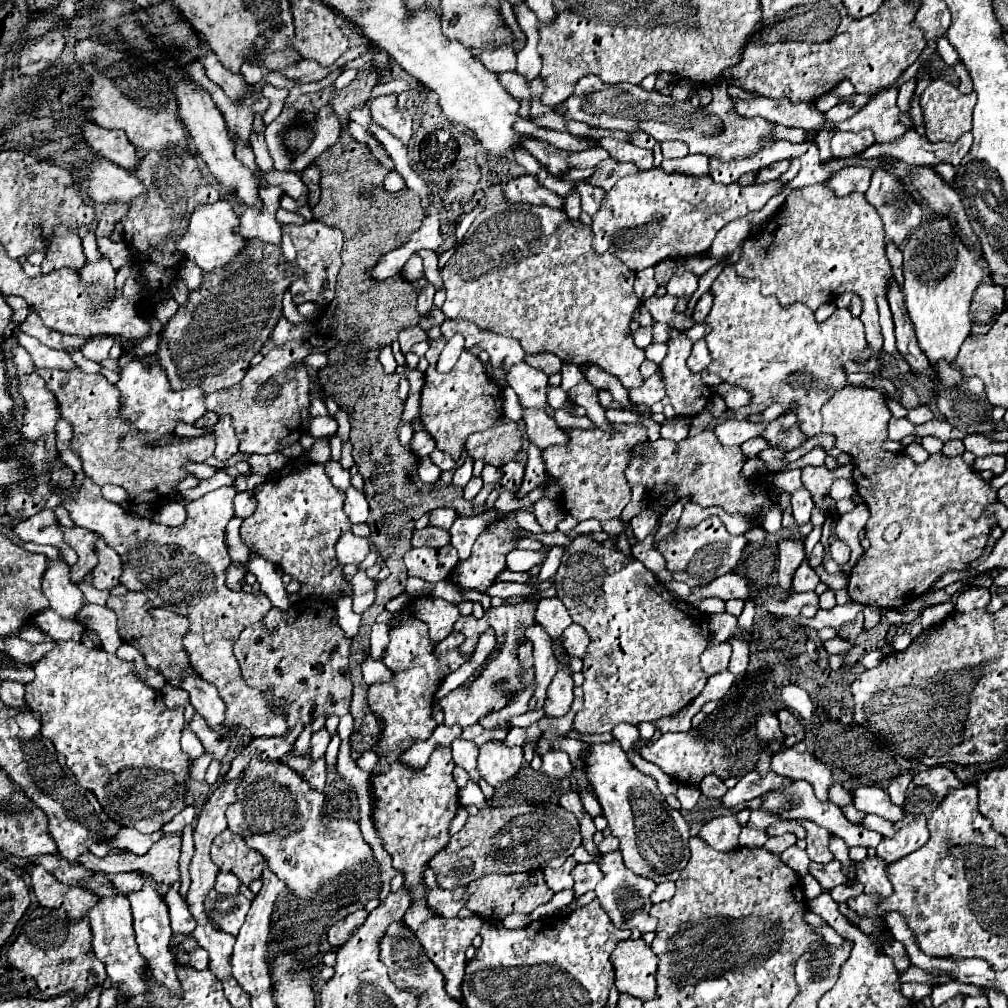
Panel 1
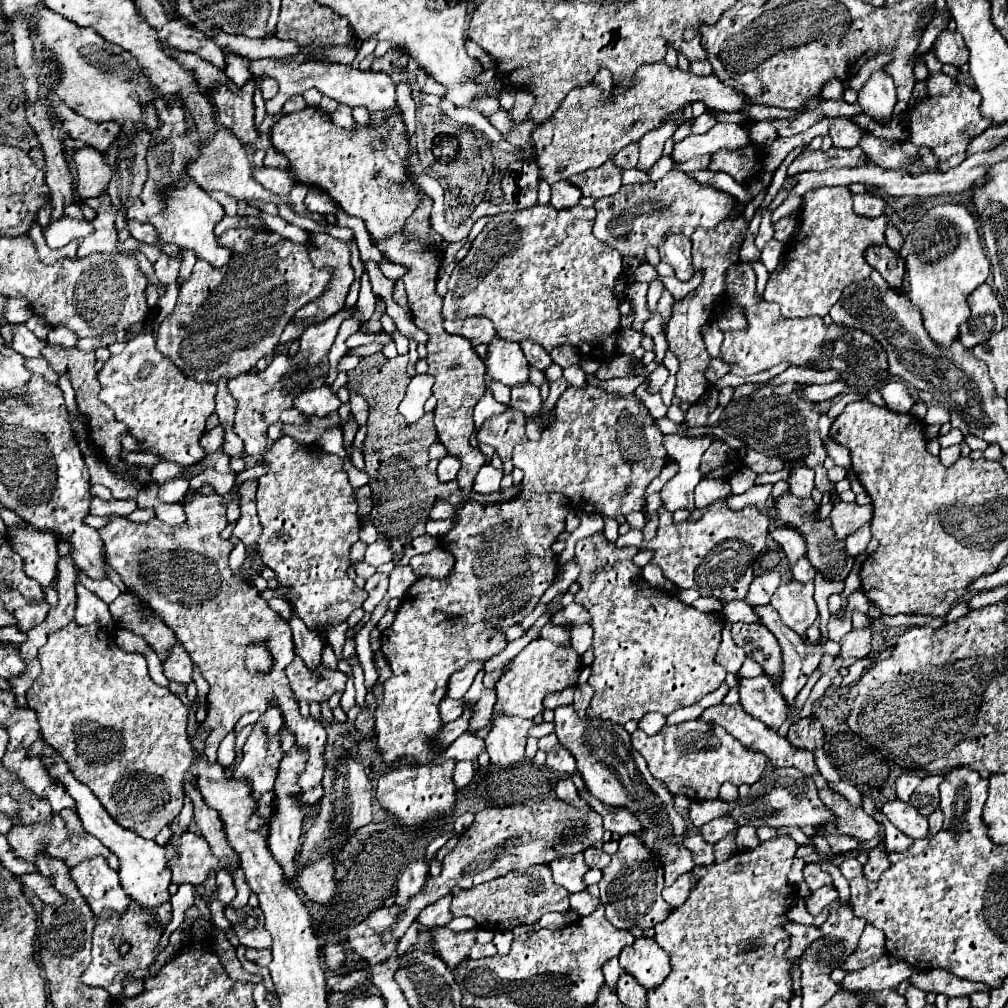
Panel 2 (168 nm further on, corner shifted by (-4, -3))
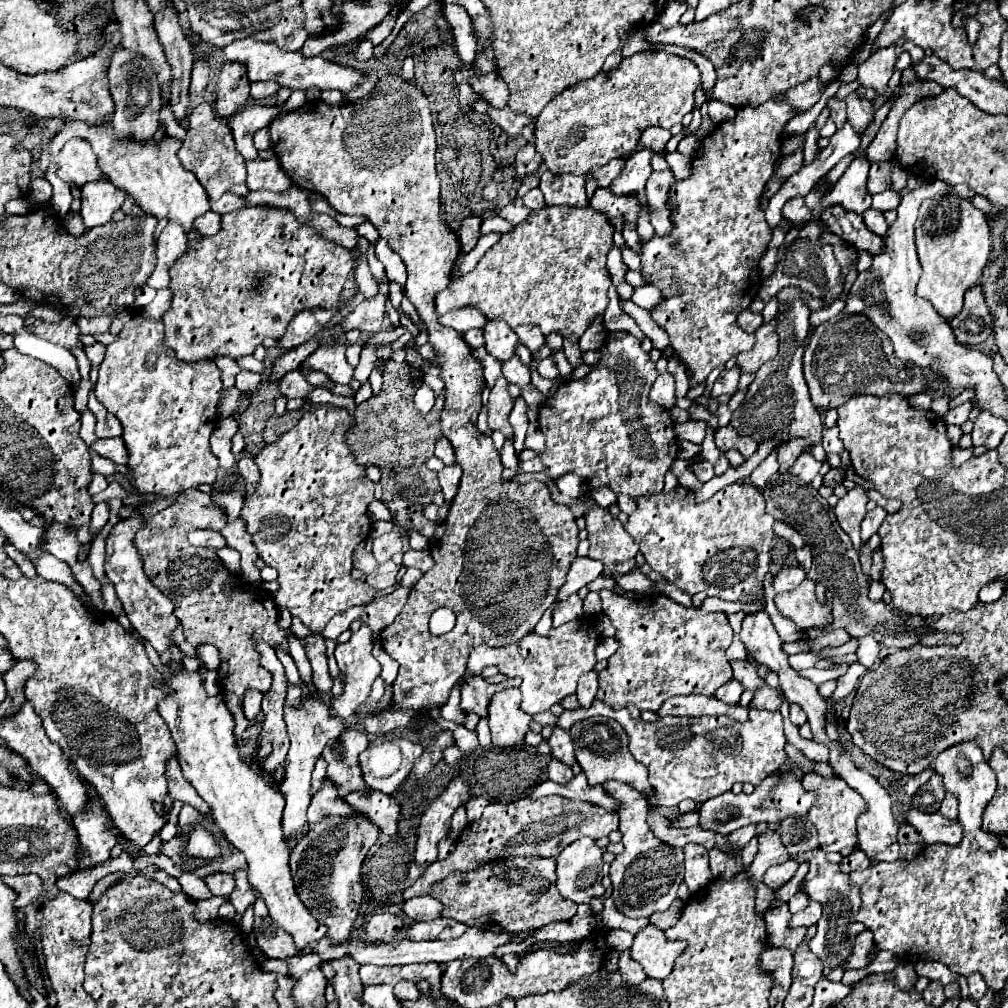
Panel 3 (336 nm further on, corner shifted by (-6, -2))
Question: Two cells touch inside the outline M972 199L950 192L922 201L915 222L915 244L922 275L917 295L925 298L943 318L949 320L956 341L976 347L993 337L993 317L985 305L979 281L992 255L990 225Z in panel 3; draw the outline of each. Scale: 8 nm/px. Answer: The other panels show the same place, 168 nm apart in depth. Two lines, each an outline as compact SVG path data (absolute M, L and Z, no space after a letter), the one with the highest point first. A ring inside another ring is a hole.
M950 192L922 201L915 222L915 244L922 275L917 295L925 298L943 318L956 316L964 302L968 288L979 285L992 255L990 225L985 214L974 207L972 199Z
M980 285L968 288L964 293L963 306L957 311L956 316L949 320L956 341L964 346L976 347L993 337L993 317L985 305L984 293Z

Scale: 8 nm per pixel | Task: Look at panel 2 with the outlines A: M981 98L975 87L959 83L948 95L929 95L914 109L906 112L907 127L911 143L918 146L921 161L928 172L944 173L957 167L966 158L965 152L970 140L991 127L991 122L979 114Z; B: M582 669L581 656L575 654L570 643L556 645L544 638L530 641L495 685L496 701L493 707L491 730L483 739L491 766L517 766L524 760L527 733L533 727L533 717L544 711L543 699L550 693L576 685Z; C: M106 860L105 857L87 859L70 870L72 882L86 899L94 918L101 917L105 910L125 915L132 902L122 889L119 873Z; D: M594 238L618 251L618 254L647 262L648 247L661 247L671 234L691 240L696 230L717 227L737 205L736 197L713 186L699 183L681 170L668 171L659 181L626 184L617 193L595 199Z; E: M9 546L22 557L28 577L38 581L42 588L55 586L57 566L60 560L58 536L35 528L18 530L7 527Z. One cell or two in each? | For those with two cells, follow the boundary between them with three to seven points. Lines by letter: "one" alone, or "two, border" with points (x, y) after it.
A: two, border (918, 146), (922, 144), (927, 146), (934, 153), (937, 162), (936, 169), (938, 171)
B: two, border (532, 719), (516, 715), (499, 714), (492, 720)
C: one
D: one
E: one

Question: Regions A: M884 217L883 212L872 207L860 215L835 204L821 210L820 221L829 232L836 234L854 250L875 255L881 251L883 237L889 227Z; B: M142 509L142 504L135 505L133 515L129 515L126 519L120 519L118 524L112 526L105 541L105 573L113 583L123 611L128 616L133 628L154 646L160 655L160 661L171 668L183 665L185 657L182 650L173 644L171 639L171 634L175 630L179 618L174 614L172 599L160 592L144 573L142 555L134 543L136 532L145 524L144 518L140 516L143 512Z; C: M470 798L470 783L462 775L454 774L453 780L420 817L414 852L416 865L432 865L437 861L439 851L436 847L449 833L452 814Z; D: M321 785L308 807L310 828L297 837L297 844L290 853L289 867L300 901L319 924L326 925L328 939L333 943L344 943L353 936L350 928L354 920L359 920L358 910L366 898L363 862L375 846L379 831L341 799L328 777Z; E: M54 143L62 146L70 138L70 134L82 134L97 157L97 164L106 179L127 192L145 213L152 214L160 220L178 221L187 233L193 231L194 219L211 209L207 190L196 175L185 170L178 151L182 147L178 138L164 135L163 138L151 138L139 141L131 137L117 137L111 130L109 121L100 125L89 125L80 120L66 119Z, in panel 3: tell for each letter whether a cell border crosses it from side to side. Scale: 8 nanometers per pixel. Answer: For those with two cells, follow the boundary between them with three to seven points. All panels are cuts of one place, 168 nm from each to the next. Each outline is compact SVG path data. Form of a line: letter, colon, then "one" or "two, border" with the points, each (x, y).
A: two, border (863, 215), (862, 219), (865, 225), (872, 232), (882, 237)
B: one
C: one
D: two, border (355, 814), (350, 816), (328, 816), (310, 826)
E: one

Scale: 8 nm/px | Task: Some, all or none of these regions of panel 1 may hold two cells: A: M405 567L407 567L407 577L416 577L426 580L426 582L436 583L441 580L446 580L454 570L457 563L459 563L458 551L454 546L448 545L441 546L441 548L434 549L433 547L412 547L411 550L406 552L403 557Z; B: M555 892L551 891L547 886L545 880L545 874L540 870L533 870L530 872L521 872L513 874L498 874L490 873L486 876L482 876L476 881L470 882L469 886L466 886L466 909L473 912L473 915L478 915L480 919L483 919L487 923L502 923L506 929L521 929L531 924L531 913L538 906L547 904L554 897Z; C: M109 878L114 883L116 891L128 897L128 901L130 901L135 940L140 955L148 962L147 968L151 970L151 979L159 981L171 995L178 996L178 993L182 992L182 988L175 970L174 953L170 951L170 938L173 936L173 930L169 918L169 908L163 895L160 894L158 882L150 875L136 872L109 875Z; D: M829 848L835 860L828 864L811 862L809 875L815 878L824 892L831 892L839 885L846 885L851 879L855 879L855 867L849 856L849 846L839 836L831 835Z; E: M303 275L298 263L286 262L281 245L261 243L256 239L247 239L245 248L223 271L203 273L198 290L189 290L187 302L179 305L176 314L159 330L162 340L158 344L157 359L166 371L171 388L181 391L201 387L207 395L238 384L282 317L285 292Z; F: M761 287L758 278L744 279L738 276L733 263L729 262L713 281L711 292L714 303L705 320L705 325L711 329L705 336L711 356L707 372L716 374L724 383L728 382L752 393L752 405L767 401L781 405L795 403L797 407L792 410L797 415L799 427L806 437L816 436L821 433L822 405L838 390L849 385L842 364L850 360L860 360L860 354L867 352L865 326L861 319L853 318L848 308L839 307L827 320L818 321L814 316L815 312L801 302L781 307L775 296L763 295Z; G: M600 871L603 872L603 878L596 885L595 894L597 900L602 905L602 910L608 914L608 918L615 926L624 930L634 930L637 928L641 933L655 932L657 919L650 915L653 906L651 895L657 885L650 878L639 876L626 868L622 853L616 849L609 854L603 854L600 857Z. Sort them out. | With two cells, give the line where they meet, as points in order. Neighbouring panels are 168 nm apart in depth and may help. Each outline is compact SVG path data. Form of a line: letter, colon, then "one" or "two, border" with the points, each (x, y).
A: one
B: two, border (530, 915), (528, 913), (513, 912), (505, 915), (499, 922)
C: two, border (145, 875), (140, 888), (126, 896)
D: two, border (835, 860), (841, 864), (842, 870), (847, 874), (853, 865)
E: one
F: one
G: one

